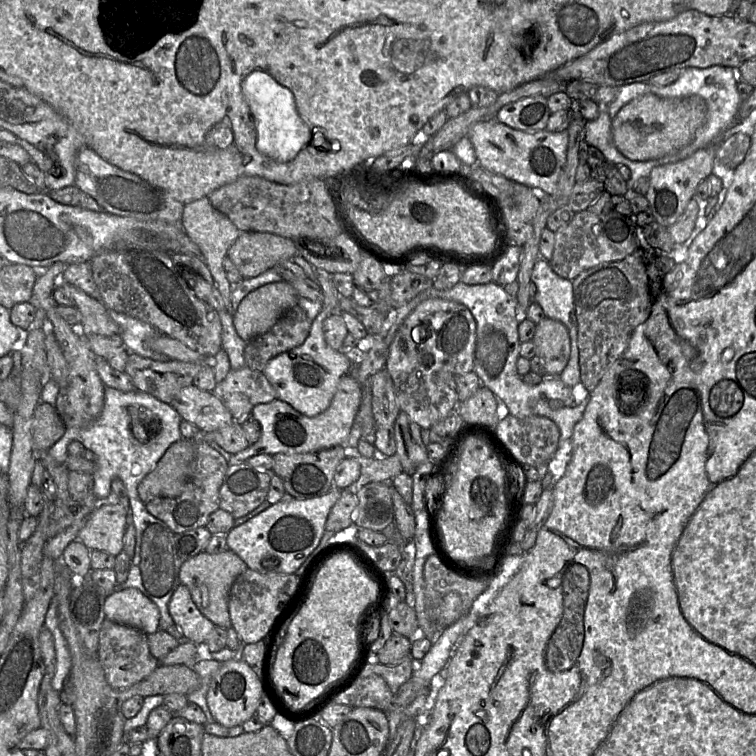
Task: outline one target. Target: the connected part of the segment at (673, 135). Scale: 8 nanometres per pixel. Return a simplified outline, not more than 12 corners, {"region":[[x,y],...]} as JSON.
{"region":[[644,94],[612,119],[628,159],[688,145],[706,120],[696,95]]}

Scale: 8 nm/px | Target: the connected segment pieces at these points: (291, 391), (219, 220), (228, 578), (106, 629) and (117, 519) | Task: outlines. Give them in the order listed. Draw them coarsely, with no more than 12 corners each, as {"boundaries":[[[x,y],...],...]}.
{"boundaries":[[[317,269],[322,310],[304,343],[263,373],[279,400],[314,417],[352,362],[324,339],[338,310],[332,275]],[[208,197],[186,204],[181,224],[233,315],[223,261],[240,230]],[[229,549],[181,564],[179,581],[215,626],[231,627],[230,589],[247,568]],[[105,619],[98,658],[115,689],[159,665],[147,634]],[[106,501],[77,539],[116,557],[124,547],[123,507]]]}

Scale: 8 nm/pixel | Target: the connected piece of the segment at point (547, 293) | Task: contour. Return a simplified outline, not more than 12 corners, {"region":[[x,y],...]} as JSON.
{"region":[[548,261],[530,279],[544,317],[561,322],[577,341],[572,281]]}

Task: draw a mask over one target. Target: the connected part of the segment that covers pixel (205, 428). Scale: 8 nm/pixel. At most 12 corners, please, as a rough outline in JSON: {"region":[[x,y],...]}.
{"region":[[181,389],[170,405],[202,433],[234,419],[213,392]]}

